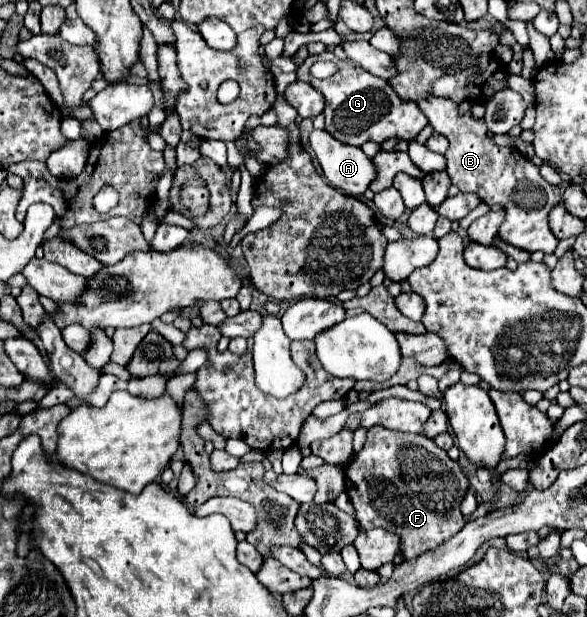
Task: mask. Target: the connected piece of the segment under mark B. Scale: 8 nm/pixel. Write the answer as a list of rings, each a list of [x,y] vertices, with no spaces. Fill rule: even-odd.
[[[433,95],[423,97],[419,109],[429,119],[433,129],[449,139],[447,157],[447,175],[459,191],[477,193],[483,203],[503,203],[505,205],[505,221],[499,229],[499,237],[509,245],[523,251],[543,251],[555,253],[559,239],[549,229],[549,209],[555,203],[561,203],[561,191],[555,185],[549,185],[541,175],[539,167],[535,167],[525,155],[521,155],[513,147],[497,147],[493,139],[487,137],[485,121],[475,121],[469,113],[463,117],[457,115],[457,103],[439,99]]]

